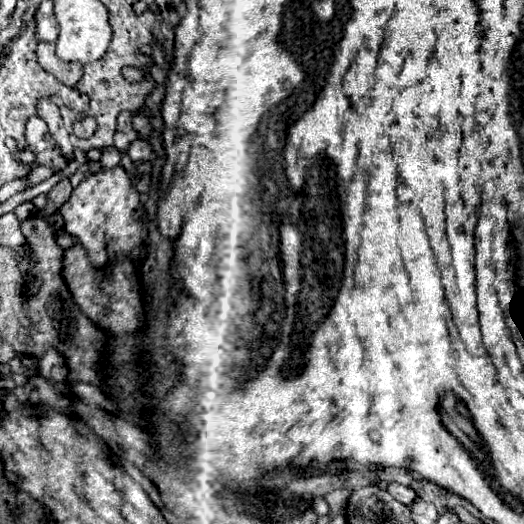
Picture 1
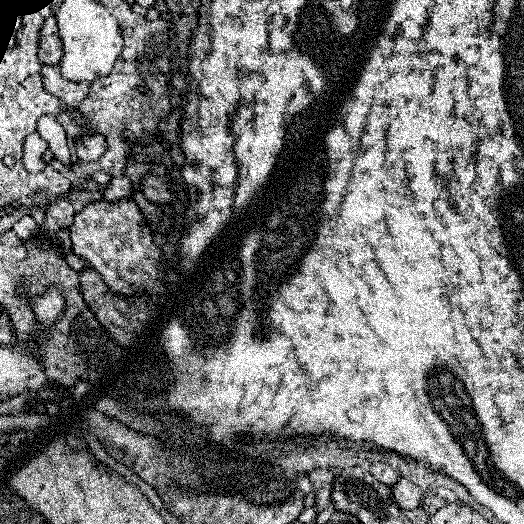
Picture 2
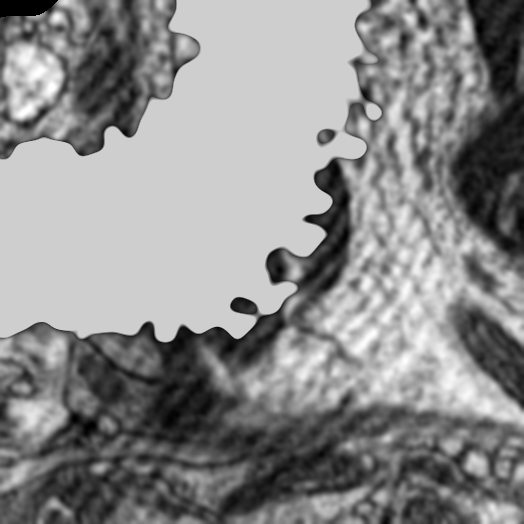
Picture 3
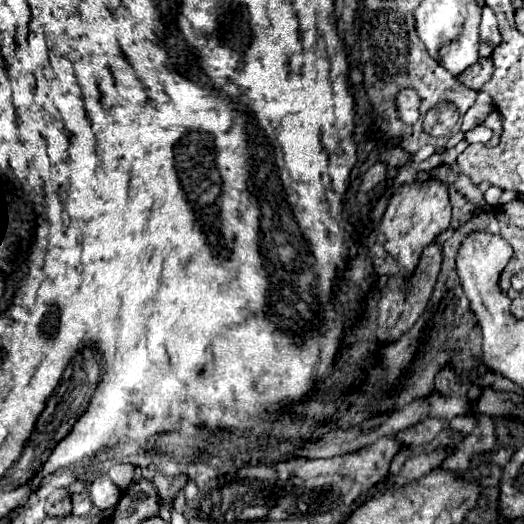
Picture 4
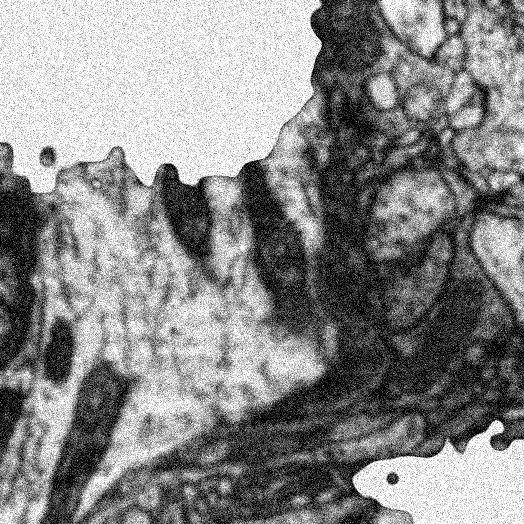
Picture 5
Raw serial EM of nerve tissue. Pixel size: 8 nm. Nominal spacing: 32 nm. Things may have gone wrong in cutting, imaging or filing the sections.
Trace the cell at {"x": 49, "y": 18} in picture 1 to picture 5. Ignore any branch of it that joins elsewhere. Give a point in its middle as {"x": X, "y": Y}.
{"x": 455, "y": 12}

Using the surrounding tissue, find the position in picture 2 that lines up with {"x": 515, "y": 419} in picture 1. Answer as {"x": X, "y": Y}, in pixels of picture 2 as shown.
{"x": 512, "y": 404}

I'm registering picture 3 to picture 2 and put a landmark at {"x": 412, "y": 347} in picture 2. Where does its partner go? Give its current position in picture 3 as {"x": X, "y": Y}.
{"x": 440, "y": 312}

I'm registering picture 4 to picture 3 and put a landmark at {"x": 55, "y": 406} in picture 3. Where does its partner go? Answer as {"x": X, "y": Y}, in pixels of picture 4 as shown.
{"x": 494, "y": 338}

